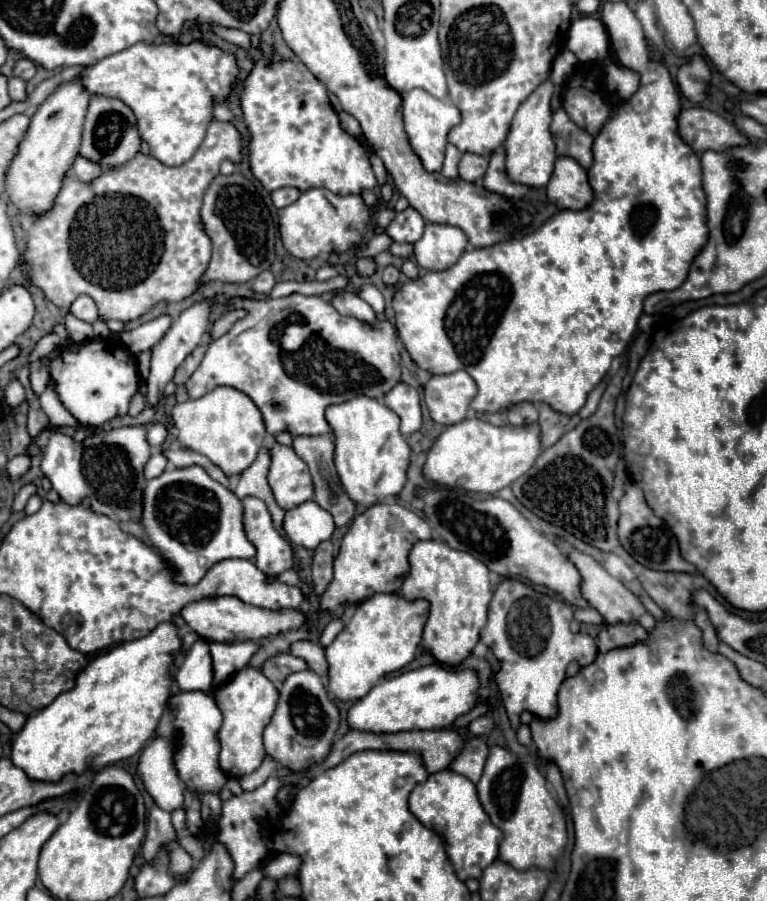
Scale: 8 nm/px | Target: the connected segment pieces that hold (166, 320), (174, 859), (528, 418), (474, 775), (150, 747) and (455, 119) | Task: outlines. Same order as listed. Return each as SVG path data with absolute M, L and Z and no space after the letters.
M159 316L155 320L149 320L145 324L139 324L131 330L125 330L119 334L119 340L133 352L133 354L139 354L139 352L145 352L145 350L151 350L161 338L163 334L169 330L171 326L171 316Z
M171 850L171 872L175 876L189 872L191 866L193 866L193 858L185 850Z
M523 402L523 404L511 406L511 408L507 410L507 418L509 418L509 422L511 422L513 426L525 426L525 422L527 422L527 426L529 426L529 424L537 422L539 412L537 412L537 406L535 406L535 404Z
M471 738L465 740L461 752L455 756L455 760L451 762L449 770L463 774L465 778L469 778L471 782L479 782L483 766L485 766L485 758L487 758L487 744L481 738Z
M155 738L147 744L139 758L137 774L155 804L165 812L183 808L183 782L173 766L175 742L169 738Z
M411 90L409 94L403 94L403 124L405 132L409 136L411 148L415 154L421 158L423 166L429 172L441 172L443 168L443 158L445 158L445 146L447 146L447 134L451 128L455 128L461 122L459 108L451 104L449 100L439 100L425 90Z

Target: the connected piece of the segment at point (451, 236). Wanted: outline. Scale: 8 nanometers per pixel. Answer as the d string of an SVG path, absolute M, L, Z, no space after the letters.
M427 224L425 234L415 242L415 260L425 270L447 270L465 252L467 236L463 230L447 224Z

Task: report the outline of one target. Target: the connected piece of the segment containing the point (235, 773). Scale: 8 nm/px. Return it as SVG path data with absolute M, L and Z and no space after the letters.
M245 668L237 672L231 680L227 680L223 686L219 686L215 698L217 706L223 712L223 724L217 732L217 740L221 744L219 766L225 774L231 772L233 778L247 776L261 766L261 760L265 756L263 730L269 724L271 714L275 712L279 692L257 668Z

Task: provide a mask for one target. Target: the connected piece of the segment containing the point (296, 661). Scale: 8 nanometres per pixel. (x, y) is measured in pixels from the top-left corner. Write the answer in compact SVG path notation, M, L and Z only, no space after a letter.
M275 654L269 660L263 662L263 666L259 668L277 688L281 686L281 682L291 674L291 672L299 672L305 670L307 664L301 658L295 658L291 654Z

